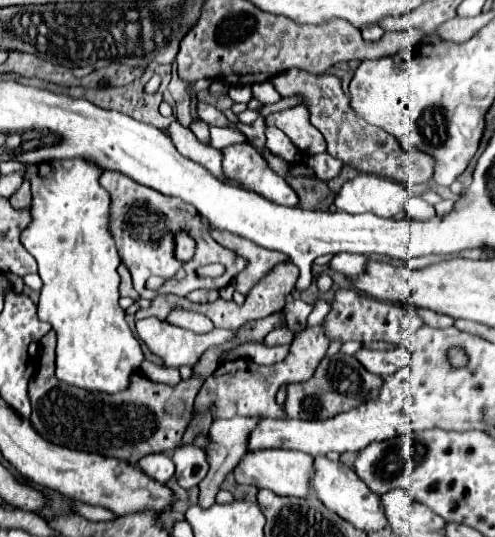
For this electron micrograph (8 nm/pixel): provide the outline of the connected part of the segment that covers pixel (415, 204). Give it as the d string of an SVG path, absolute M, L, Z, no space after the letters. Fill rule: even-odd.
M418 197L408 201L408 205L406 205L406 213L408 213L410 217L414 217L414 219L420 219L420 221L432 219L432 217L436 215L434 207L432 207L432 205L428 205L428 203L424 203L424 201L420 201Z

